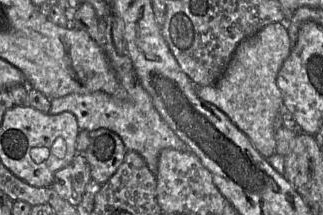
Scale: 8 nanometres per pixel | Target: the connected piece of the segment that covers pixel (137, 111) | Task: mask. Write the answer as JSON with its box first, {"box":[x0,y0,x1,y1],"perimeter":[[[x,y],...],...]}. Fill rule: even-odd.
{"box":[50,54,188,175],"perimeter":[[[113,54],[111,63],[121,88],[113,95],[104,92],[92,94],[69,94],[51,99],[50,114],[71,112],[76,116],[81,130],[88,132],[104,128],[115,132],[123,141],[127,151],[139,153],[149,170],[156,175],[159,155],[164,149],[188,150],[186,144],[162,119],[154,107],[150,95],[139,82],[128,55]]]}

